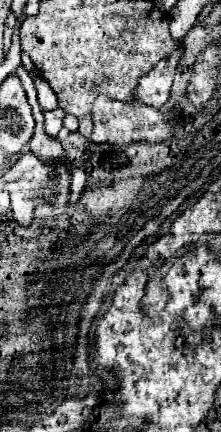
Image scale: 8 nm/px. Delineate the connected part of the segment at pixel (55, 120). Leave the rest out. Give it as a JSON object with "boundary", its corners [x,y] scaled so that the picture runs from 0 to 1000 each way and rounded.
{"boundary":[[[244,250],[226,259],[208,259],[208,306],[226,315],[253,315],[281,301],[281,278],[290,278],[299,259],[281,250]]]}

